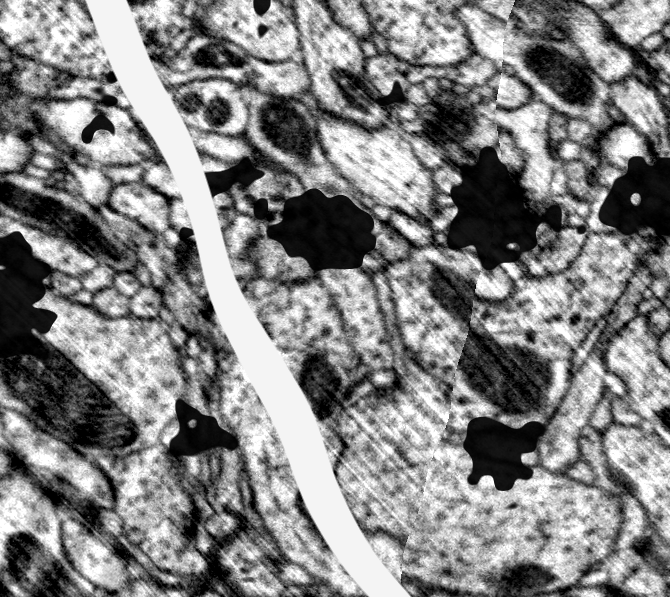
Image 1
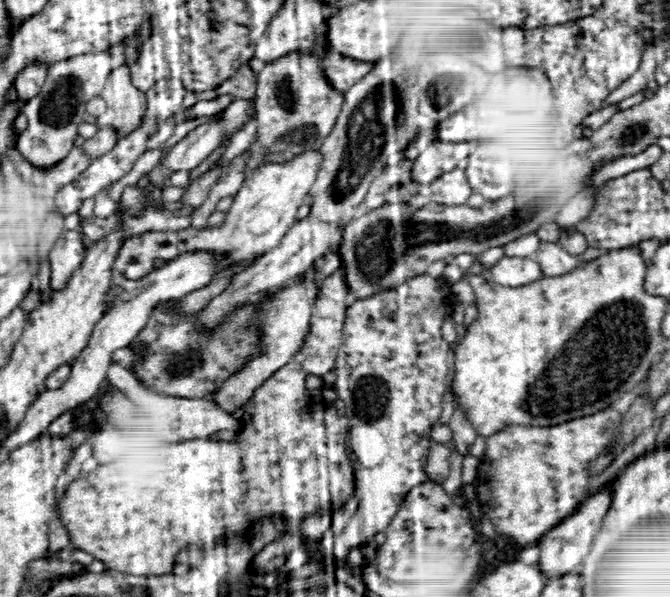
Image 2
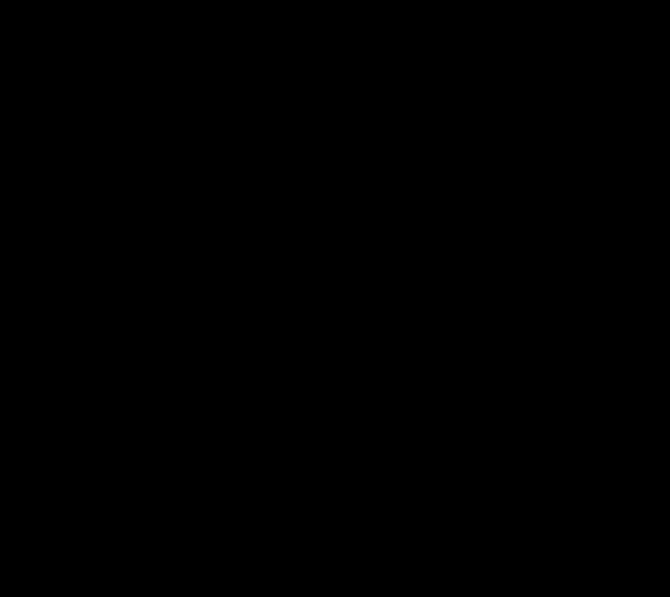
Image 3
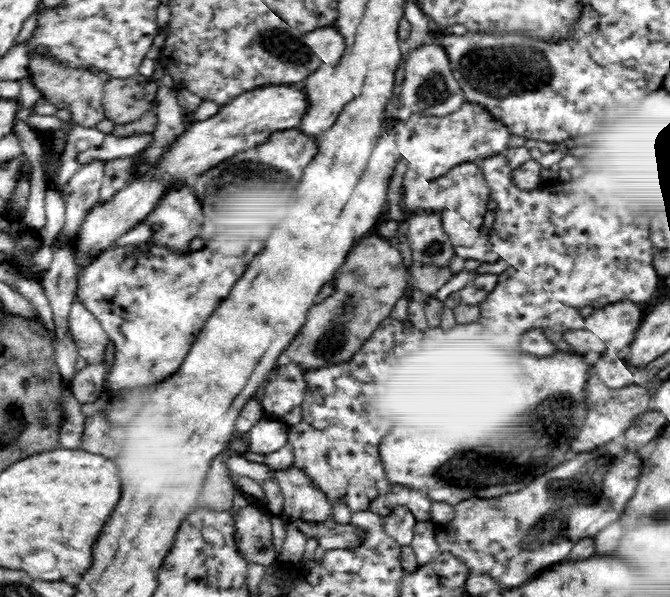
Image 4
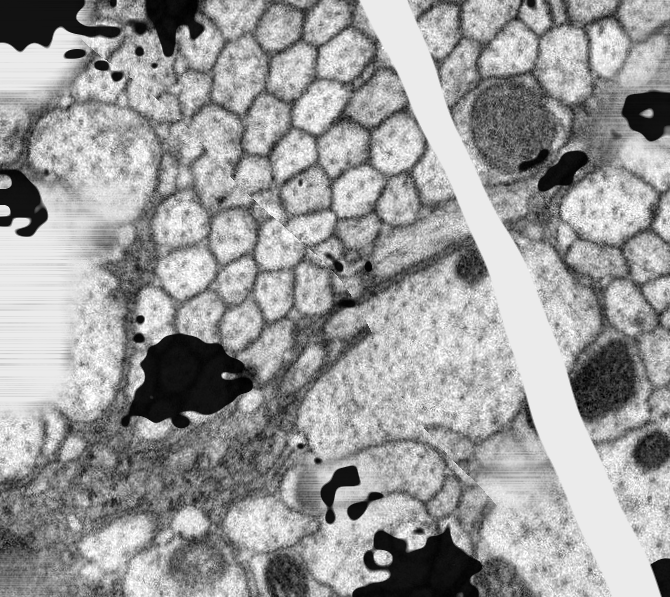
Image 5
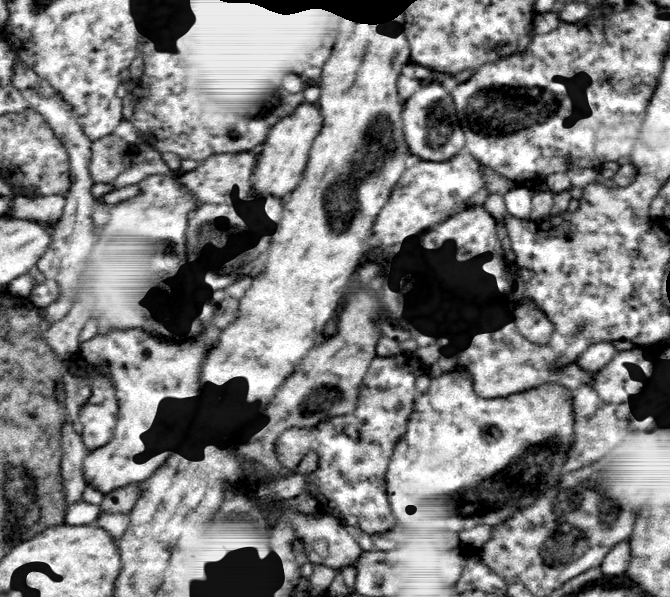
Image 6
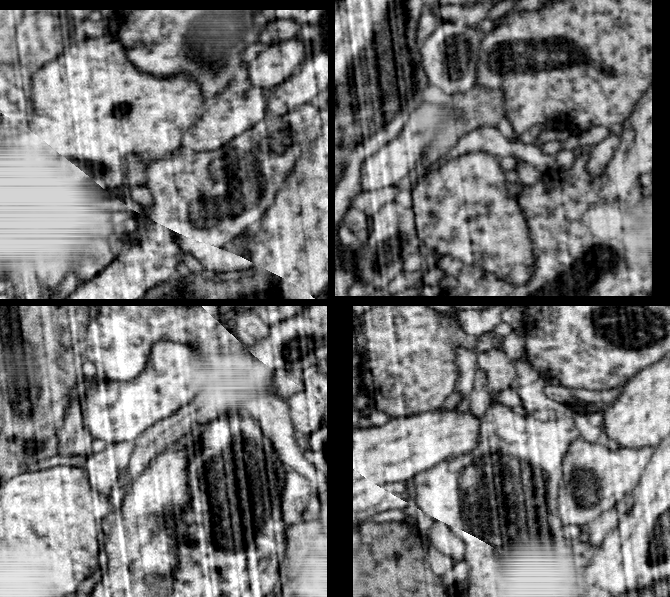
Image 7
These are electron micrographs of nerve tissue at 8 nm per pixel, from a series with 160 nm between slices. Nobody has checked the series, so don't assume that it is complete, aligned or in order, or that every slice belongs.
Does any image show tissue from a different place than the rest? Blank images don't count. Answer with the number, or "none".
5

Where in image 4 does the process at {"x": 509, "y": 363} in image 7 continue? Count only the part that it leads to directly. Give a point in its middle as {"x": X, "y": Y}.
{"x": 125, "y": 101}

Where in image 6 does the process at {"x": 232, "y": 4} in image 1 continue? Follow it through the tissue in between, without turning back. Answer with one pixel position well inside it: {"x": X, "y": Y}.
{"x": 285, "y": 153}

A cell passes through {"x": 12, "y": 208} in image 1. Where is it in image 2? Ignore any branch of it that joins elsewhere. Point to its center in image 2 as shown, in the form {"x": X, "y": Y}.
{"x": 394, "y": 243}

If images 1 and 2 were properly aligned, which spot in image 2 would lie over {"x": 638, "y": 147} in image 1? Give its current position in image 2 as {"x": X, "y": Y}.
{"x": 24, "y": 145}

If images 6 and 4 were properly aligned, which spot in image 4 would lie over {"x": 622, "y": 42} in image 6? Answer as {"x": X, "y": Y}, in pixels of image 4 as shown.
{"x": 631, "y": 8}

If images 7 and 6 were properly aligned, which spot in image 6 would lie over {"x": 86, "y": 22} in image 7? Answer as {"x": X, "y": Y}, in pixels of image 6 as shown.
{"x": 423, "y": 364}

